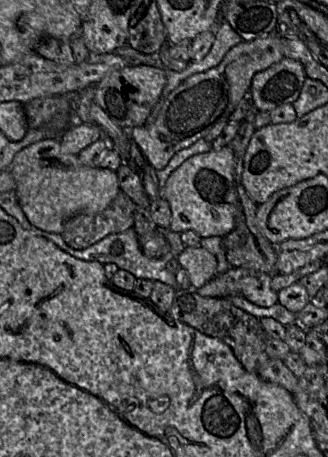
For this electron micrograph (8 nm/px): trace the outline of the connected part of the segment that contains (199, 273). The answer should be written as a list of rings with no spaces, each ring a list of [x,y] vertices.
[[[202,246],[185,247],[177,260],[186,271],[190,284],[197,289],[218,275],[216,256]]]

